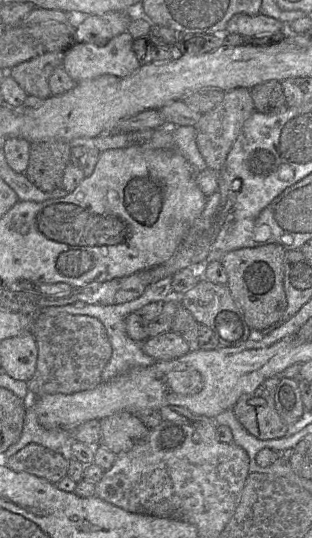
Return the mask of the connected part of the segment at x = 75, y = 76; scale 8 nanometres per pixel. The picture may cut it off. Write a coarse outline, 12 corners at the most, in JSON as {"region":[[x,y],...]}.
{"region":[[124,32],[103,46],[74,43],[62,67],[76,83],[141,66]]}

